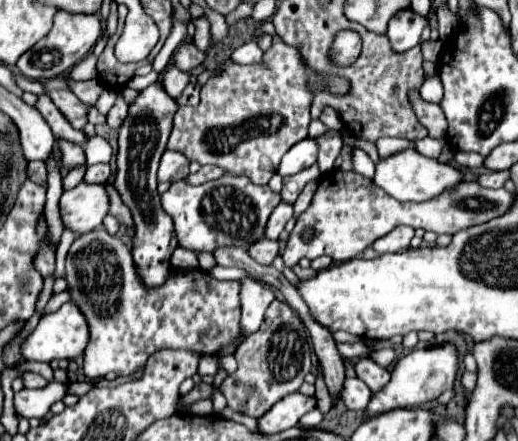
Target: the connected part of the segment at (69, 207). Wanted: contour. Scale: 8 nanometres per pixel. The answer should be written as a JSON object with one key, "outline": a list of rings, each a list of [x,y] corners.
{"outline":[[[80,182],[76,188],[68,190],[60,198],[60,218],[66,230],[74,234],[86,234],[102,224],[102,218],[108,214],[108,196],[100,184],[86,184]]]}

